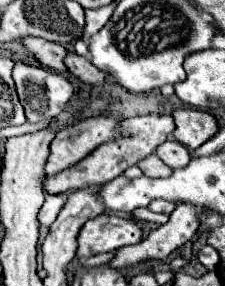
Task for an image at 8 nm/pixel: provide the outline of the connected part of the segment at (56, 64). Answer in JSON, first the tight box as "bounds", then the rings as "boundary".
{"bounds":[18,37,66,72],"boundary":[[[28,37],[28,39],[20,39],[18,43],[22,43],[22,47],[32,53],[42,67],[56,70],[57,72],[66,72],[64,67],[64,57],[66,57],[66,49],[58,43],[40,39],[40,37]]]}

